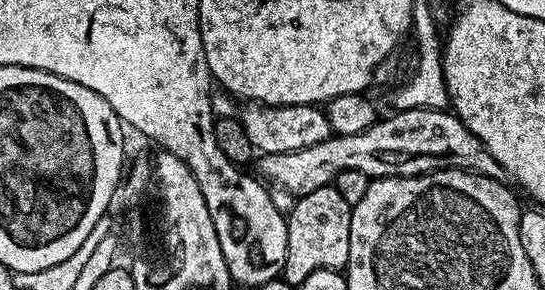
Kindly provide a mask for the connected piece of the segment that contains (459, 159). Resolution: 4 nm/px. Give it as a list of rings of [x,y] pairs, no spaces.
[[[410,108],[404,112],[392,111],[392,116],[376,119],[369,130],[361,134],[332,134],[325,142],[305,146],[305,150],[289,150],[285,154],[262,153],[258,175],[268,185],[289,190],[296,198],[313,194],[321,186],[331,184],[345,170],[357,170],[368,178],[381,176],[424,176],[427,172],[439,172],[442,168],[460,168],[476,172],[494,180],[503,180],[503,168],[489,154],[489,150],[450,110],[438,112],[428,108]]]

